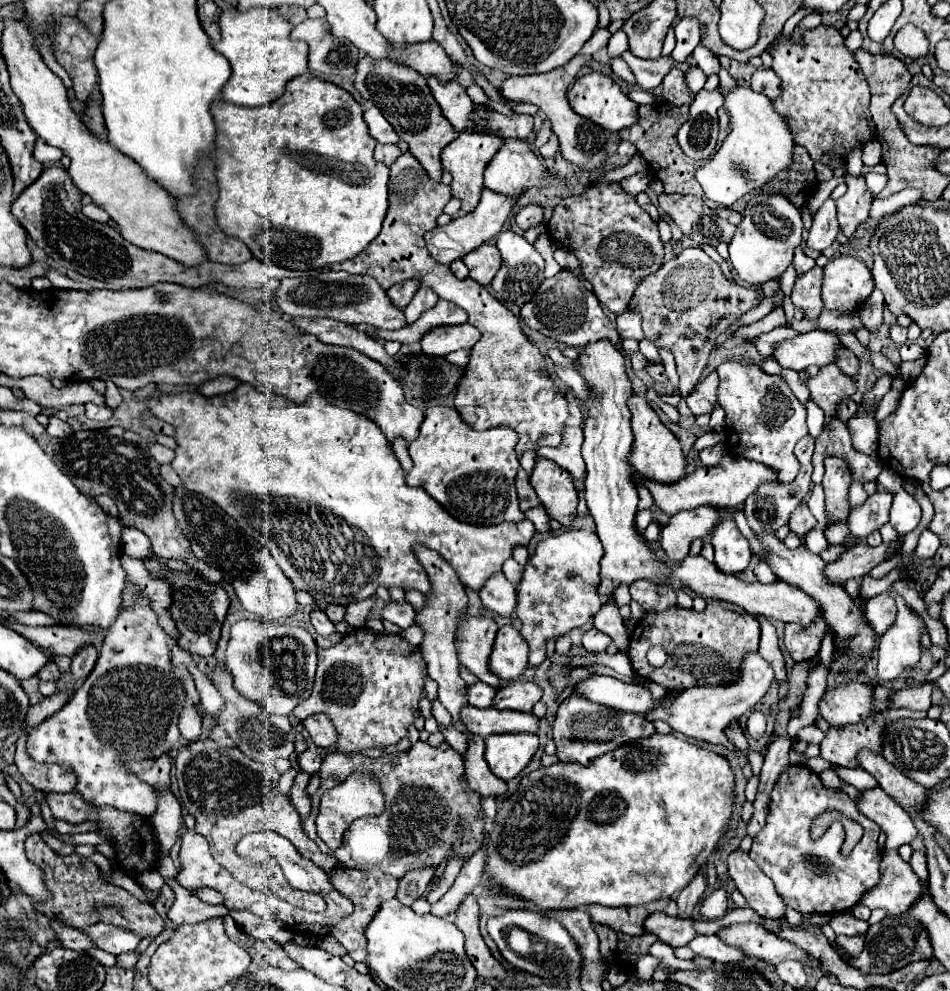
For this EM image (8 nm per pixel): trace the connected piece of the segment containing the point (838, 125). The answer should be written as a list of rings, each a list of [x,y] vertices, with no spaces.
[[[818,25],[806,31],[798,43],[782,35],[772,43],[776,45],[770,51],[774,59],[772,69],[782,81],[782,95],[772,101],[772,107],[786,119],[794,141],[808,149],[812,161],[820,161],[824,153],[838,153],[846,159],[854,147],[862,147],[874,137],[872,121],[858,111],[870,105],[868,83],[854,53],[846,49],[844,37],[836,27]]]

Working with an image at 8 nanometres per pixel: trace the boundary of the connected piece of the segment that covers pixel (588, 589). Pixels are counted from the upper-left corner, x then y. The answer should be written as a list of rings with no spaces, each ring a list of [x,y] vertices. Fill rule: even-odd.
[[[570,529],[538,543],[536,553],[524,567],[518,589],[516,615],[522,621],[520,635],[530,647],[528,667],[538,667],[546,659],[546,641],[582,627],[602,607],[598,597],[600,583],[600,539],[590,529]]]

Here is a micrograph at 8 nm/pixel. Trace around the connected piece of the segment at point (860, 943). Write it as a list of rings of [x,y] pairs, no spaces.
[[[840,935],[840,937],[836,937],[836,943],[838,943],[840,947],[844,947],[846,951],[850,951],[851,956],[856,957],[862,952],[862,949],[864,949],[866,938],[865,935],[856,935],[856,937]]]

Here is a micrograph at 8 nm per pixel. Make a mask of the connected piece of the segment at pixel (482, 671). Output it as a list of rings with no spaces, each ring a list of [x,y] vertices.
[[[468,611],[464,617],[460,617],[460,627],[456,635],[456,649],[458,649],[458,661],[468,667],[480,681],[498,687],[500,679],[490,673],[488,669],[488,657],[492,651],[492,641],[496,637],[498,625],[492,617],[476,617]]]

